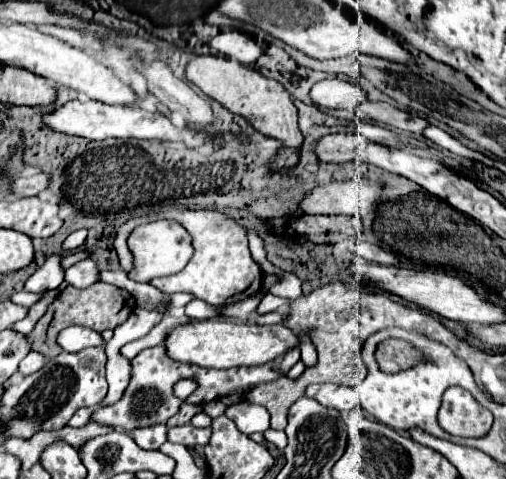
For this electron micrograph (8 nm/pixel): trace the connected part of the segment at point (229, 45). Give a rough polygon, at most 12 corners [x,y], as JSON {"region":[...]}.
{"region":[[223,31],[209,45],[229,59],[255,65],[259,43],[241,31]]}

